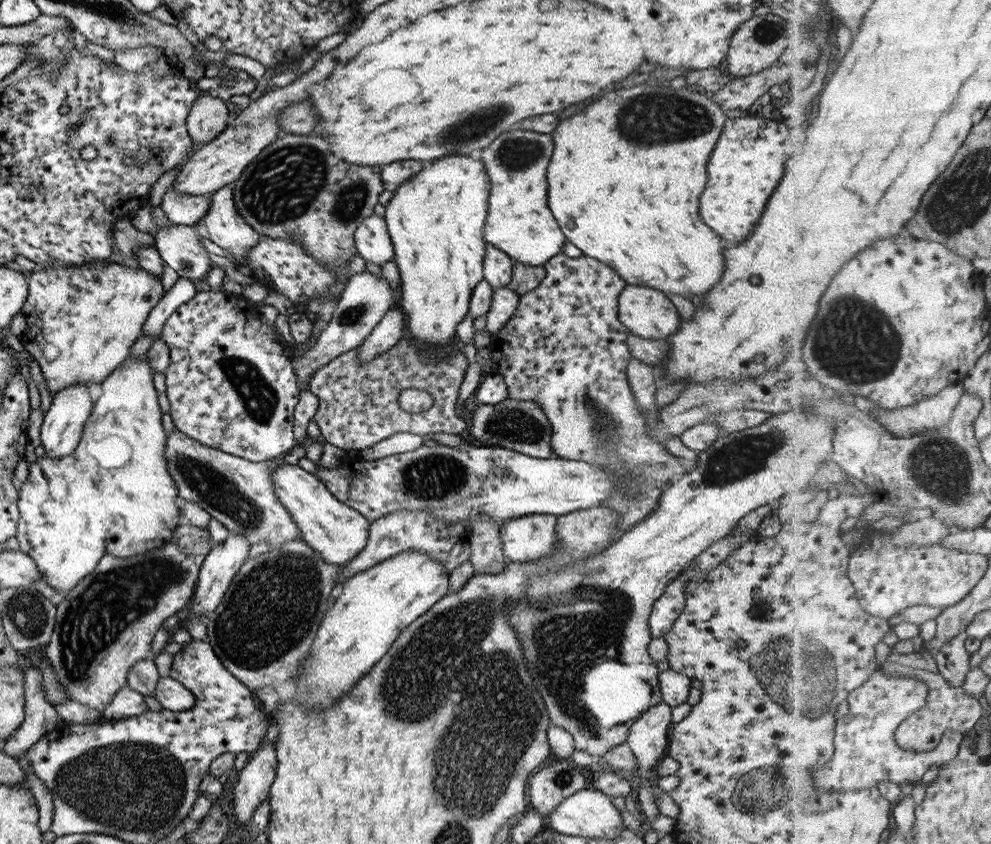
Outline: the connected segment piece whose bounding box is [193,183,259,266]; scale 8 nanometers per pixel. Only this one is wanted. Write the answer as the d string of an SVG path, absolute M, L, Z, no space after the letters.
M232 183L209 194L210 205L205 216L195 224L194 231L199 237L207 238L232 256L239 266L246 263L246 250L259 238L237 211L232 197Z

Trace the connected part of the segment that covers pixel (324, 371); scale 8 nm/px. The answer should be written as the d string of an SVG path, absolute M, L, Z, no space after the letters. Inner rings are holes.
M411 337L399 339L397 344L370 358L363 364L357 364L358 350L351 349L342 352L333 360L329 360L325 366L318 368L309 379L308 391L318 398L318 407L312 418L321 434L321 441L328 442L331 446L343 449L349 454L359 452L363 448L369 448L379 441L389 438L391 434L409 432L419 436L446 432L447 434L463 434L465 422L455 413L455 401L459 386L461 386L467 359L463 352L453 350L447 356L427 356ZM407 388L422 390L431 395L432 405L426 410L416 413L405 412L398 405L398 396Z

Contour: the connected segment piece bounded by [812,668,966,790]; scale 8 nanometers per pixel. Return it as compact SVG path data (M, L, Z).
M883 668L875 670L869 680L857 687L857 690L853 690L847 698L849 713L838 720L834 740L836 753L822 772L815 771L812 774L816 788L820 788L820 790L861 790L863 787L869 786L876 788L877 784L884 779L900 785L905 782L919 782L929 772L931 766L937 766L941 769L956 764L962 742L966 737L962 732L945 733L938 746L930 750L929 753L907 751L896 739L898 728L902 722L927 705L929 693L930 687L925 680L903 674L888 674L888 672L883 671Z

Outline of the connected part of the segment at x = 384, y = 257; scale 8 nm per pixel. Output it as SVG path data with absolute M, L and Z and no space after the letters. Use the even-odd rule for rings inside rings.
M369 215L358 226L353 235L356 252L364 262L381 266L393 258L392 244L383 218Z

